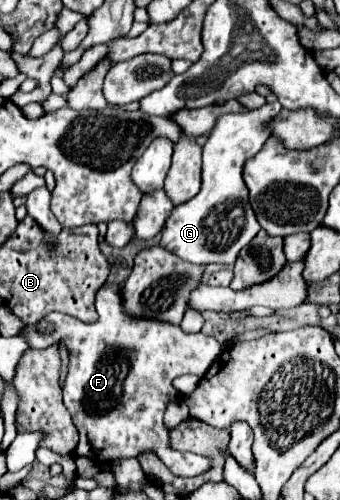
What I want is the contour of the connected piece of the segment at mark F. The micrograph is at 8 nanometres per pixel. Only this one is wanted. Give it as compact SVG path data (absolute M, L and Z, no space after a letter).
M106 282L98 292L96 292L96 300L94 300L94 304L96 304L96 312L98 312L98 322L92 322L92 324L86 324L86 322L82 322L82 320L78 320L78 318L72 318L72 316L66 316L66 314L50 314L50 316L46 316L44 320L48 320L48 322L52 322L52 324L56 324L56 332L54 334L38 334L36 332L36 326L26 326L24 330L22 330L22 334L28 338L28 344L30 344L30 348L36 349L46 349L53 344L64 344L64 346L68 346L68 354L70 354L70 360L68 360L68 374L66 374L66 378L64 378L64 384L62 384L62 390L64 390L64 404L66 404L66 408L70 410L70 414L82 414L82 438L80 438L80 442L78 442L78 446L76 446L76 450L74 450L74 454L76 456L86 456L86 458L90 458L90 460L96 460L96 458L100 458L100 464L104 464L104 462L110 462L110 460L114 460L114 458L128 458L128 456L138 456L138 454L142 454L146 448L158 448L158 458L170 468L170 472L172 474L176 474L176 476L184 476L184 478L192 478L192 476L200 476L200 474L204 474L204 472L208 472L210 470L210 466L212 466L212 462L210 462L210 458L206 458L206 456L198 456L198 454L190 454L190 452L176 452L176 450L170 450L168 448L168 430L164 428L164 422L162 422L162 418L164 418L164 410L166 410L166 406L168 406L168 402L172 400L172 398L176 398L176 390L172 388L172 380L176 378L176 376L182 376L182 374L196 374L196 376L204 376L206 374L206 370L210 368L210 364L220 356L220 352L222 352L222 346L220 346L220 342L218 340L214 340L212 336L206 336L206 334L202 334L202 332L198 332L198 334L184 334L182 330L180 330L180 326L176 326L176 324L168 324L168 322L160 322L160 320L148 320L148 318L136 318L136 316L128 316L126 314L126 310L124 310L124 302L122 302L122 294L120 294L120 290L122 290L122 286L120 284L112 284L112 282Z

